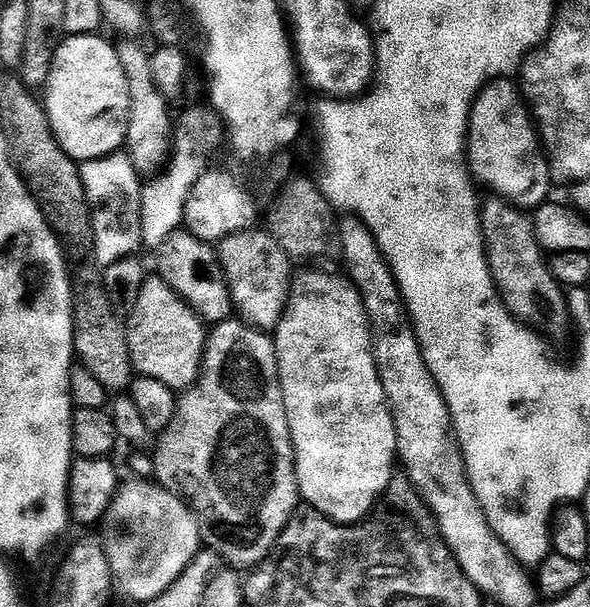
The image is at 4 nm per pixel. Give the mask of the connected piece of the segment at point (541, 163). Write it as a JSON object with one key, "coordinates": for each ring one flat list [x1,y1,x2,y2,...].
{"coordinates":[[511,77,497,78,490,86,496,95,488,99,487,93,482,92,472,103,466,157,469,171,479,185,481,182,486,189,493,190,497,199,532,212,549,201,548,185,553,185,554,179,521,87,512,81]]}

